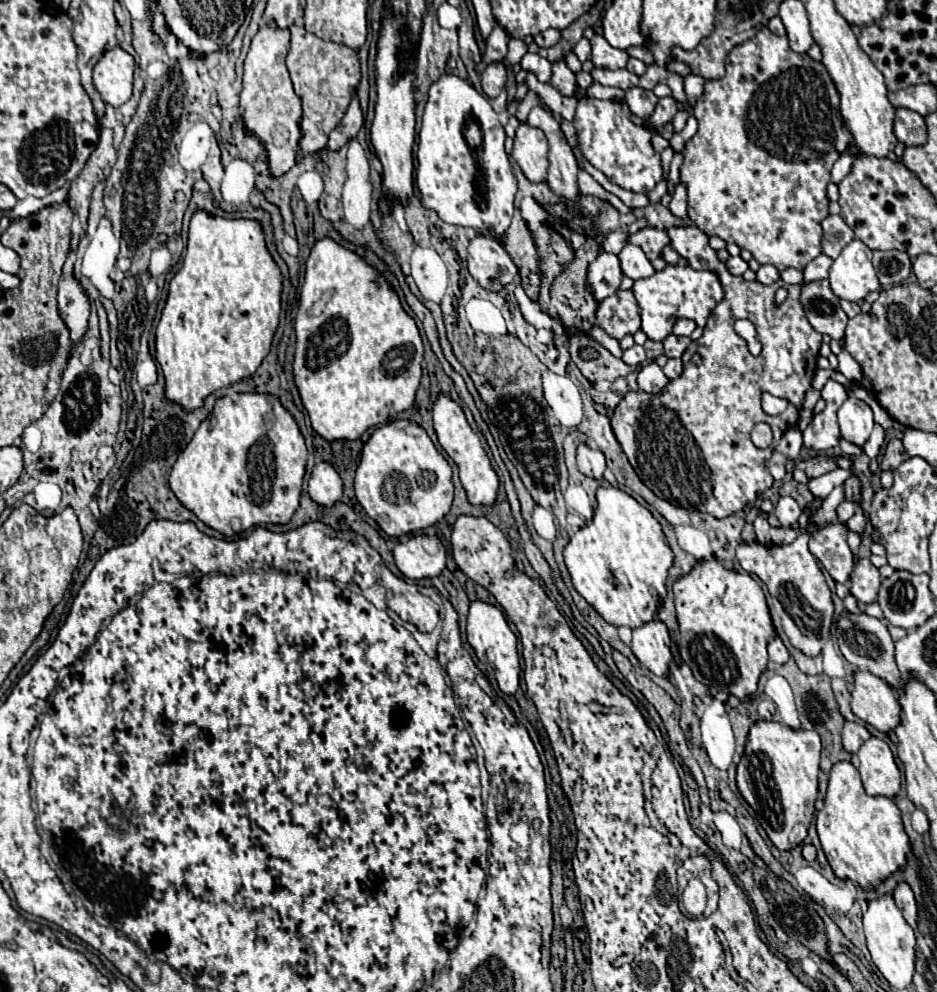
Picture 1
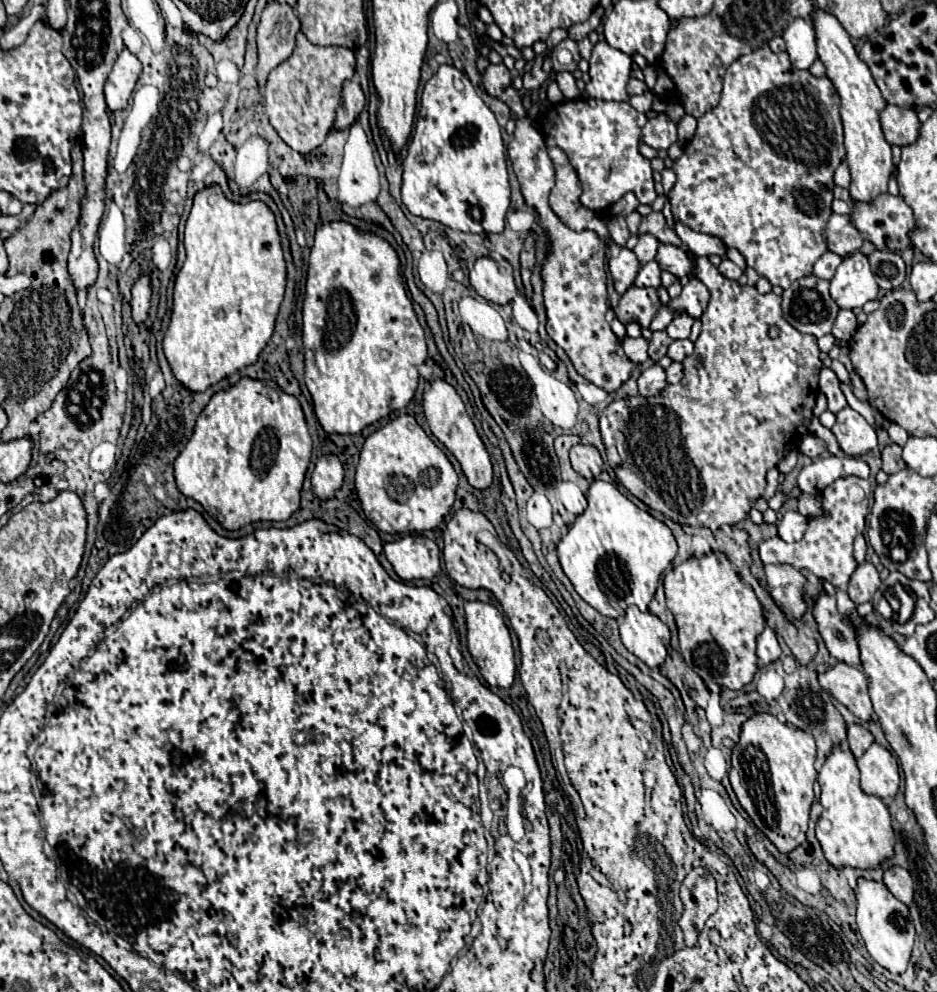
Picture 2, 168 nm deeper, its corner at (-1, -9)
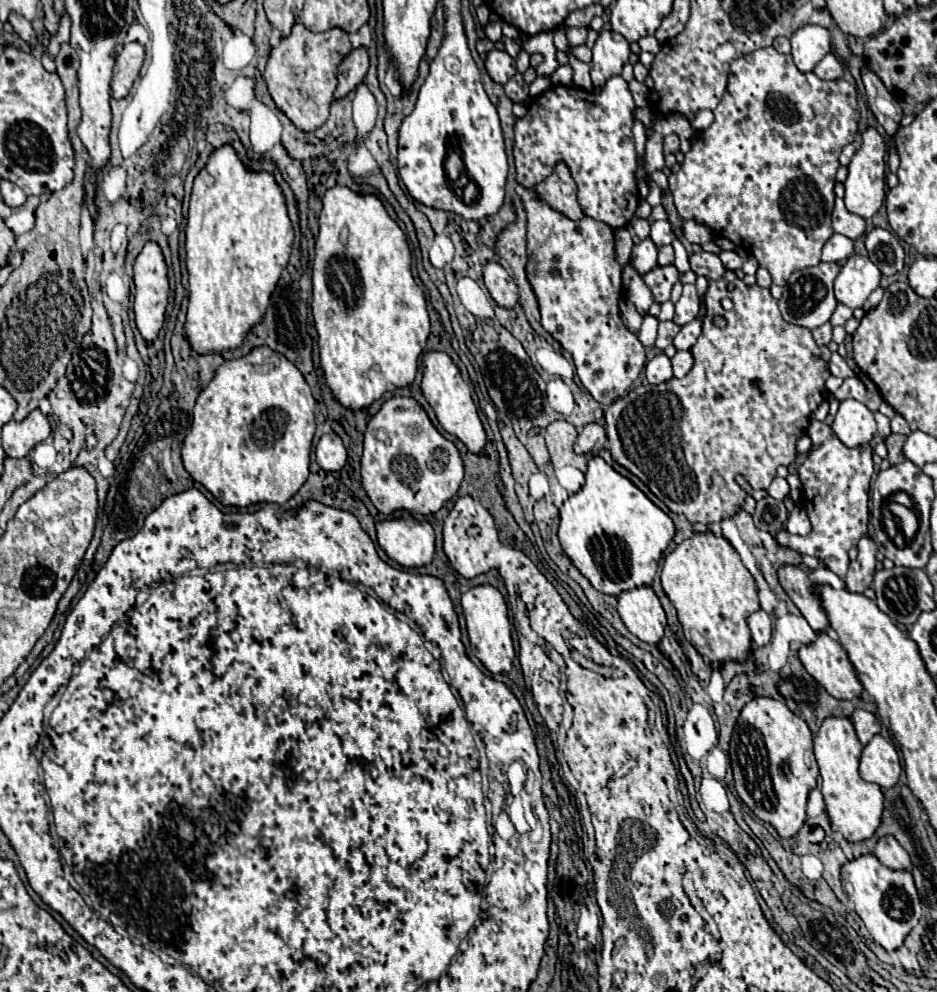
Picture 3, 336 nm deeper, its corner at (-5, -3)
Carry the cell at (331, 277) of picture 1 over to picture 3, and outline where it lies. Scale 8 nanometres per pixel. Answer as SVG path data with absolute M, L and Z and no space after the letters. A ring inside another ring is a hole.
M333 186L331 190L325 192L323 210L319 214L319 236L317 236L317 242L315 242L311 310L313 310L313 318L315 318L315 330L319 334L319 338L317 338L319 368L323 370L323 376L325 376L325 382L327 382L329 390L333 392L335 400L343 408L347 408L351 412L359 412L359 410L369 408L375 400L379 400L389 390L389 386L395 386L395 388L411 386L411 382L415 380L415 374L417 374L417 360L419 360L421 352L425 350L427 336L429 336L427 304L425 304L423 290L419 288L419 284L413 280L413 274L411 274L411 252L409 252L409 246L407 246L407 240L405 240L401 228L397 226L397 222L389 218L389 214L385 212L385 208L383 208L383 204L379 202L377 196L361 196L361 194L351 192L349 188L343 188L343 186Z

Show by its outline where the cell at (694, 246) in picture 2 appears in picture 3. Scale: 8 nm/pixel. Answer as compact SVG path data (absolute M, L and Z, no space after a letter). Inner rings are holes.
M685 222L683 226L683 232L685 232L685 238L691 242L691 244L699 244L703 246L705 242L713 242L713 234L707 226L699 224L699 222Z

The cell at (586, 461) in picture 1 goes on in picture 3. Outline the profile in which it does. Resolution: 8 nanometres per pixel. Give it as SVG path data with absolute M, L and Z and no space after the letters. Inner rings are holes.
M587 424L583 432L577 436L573 448L577 454L599 454L605 448L605 442L605 428L599 424Z

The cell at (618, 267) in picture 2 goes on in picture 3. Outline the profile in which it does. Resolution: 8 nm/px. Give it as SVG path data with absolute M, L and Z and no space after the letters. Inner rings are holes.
M645 238L641 244L633 246L631 266L639 274L647 274L649 270L655 268L655 264L657 264L657 246L651 242L651 238Z

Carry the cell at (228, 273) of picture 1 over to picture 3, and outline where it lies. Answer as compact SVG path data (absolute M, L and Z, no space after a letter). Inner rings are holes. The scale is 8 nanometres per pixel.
M221 146L193 182L185 234L189 270L189 304L183 324L185 340L197 354L221 354L241 348L247 334L263 320L271 294L291 256L293 226L287 216L281 188L271 174L249 172L231 146Z

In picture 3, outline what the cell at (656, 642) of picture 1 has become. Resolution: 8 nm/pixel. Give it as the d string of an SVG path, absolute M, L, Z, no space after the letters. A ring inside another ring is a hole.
M651 588L627 590L619 594L617 602L617 612L631 634L653 646L661 642L667 620L661 602Z

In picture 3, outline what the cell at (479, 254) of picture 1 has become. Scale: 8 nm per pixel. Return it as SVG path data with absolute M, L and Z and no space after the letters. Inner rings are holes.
M487 262L483 268L483 280L491 298L505 308L513 308L519 302L517 284L511 274L499 262Z

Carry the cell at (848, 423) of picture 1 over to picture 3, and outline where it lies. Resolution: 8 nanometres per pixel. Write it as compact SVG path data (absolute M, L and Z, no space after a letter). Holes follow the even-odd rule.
M857 400L841 402L831 428L847 448L857 448L857 446L869 444L877 434L877 424L875 424L873 412Z

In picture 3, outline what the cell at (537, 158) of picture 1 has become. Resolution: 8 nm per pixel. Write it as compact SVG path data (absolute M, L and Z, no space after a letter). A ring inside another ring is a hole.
M525 188L521 200L527 210L527 278L539 300L541 324L573 356L577 376L585 390L599 404L611 404L627 392L627 388L635 382L645 366L645 348L641 346L637 336L623 326L619 318L619 298L623 296L623 286L621 266L615 256L613 228L587 216L581 222L573 222L561 212L553 210L543 198L539 198L533 188Z

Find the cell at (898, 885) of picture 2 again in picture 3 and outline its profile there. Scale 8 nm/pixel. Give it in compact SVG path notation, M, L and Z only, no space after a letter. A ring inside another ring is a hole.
M885 836L877 842L877 848L875 848L875 856L885 864L889 866L891 870L909 870L911 872L911 860L909 860L909 854L899 846L899 842L895 842L895 838L891 836Z

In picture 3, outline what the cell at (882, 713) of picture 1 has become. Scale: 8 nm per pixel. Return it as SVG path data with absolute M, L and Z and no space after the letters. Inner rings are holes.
M819 634L817 642L801 646L799 658L805 670L835 698L861 698L863 684L845 648L831 634Z

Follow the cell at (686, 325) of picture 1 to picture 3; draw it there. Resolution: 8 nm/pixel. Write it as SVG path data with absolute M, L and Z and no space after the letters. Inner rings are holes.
M683 284L683 294L679 298L679 302L675 304L675 318L673 322L679 326L689 324L691 320L695 320L699 312L699 296L693 284Z

